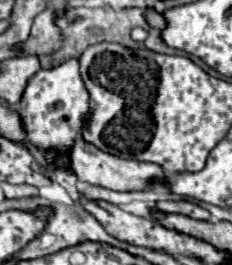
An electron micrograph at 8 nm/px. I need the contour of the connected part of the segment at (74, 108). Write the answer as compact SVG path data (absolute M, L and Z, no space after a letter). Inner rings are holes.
M70 59L60 67L54 67L48 71L40 69L30 79L20 101L20 115L24 121L28 141L40 151L46 151L52 147L70 149L78 131L82 131L86 113L88 113L88 91L78 71L78 59Z

